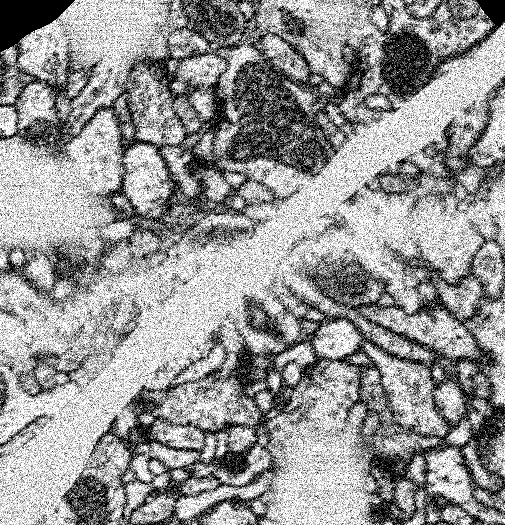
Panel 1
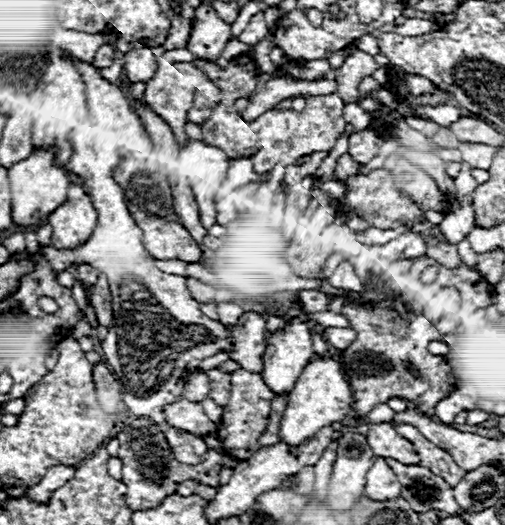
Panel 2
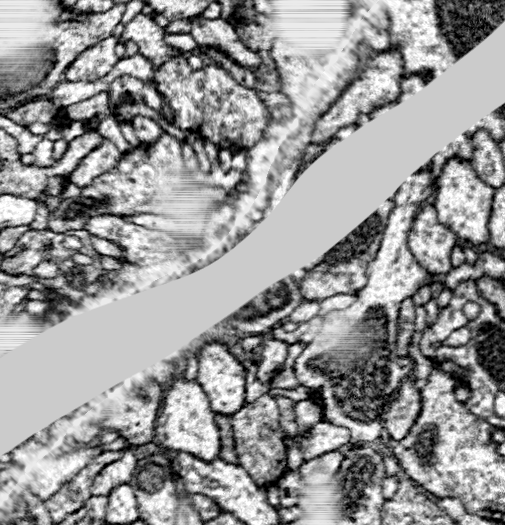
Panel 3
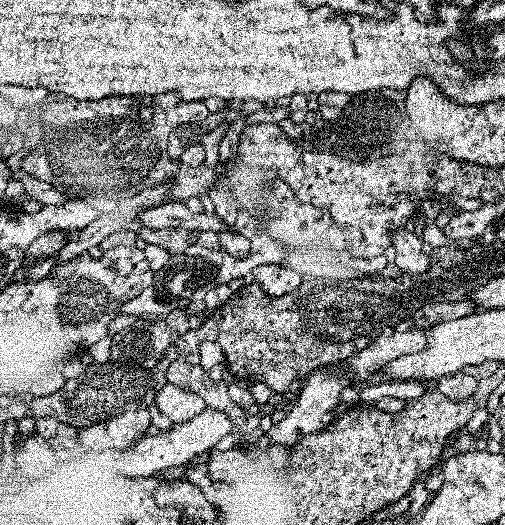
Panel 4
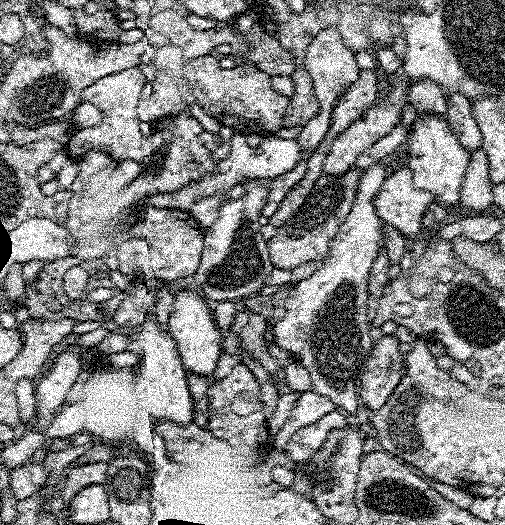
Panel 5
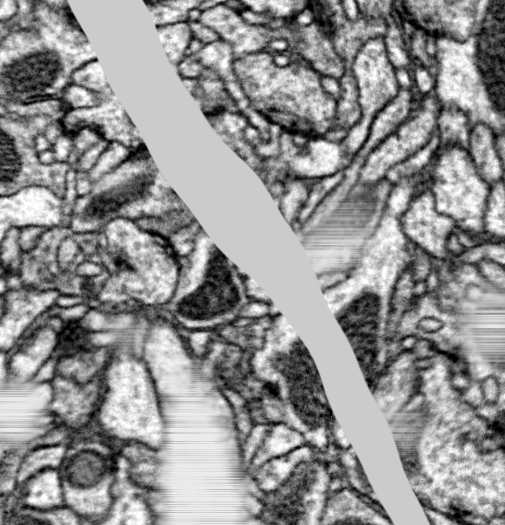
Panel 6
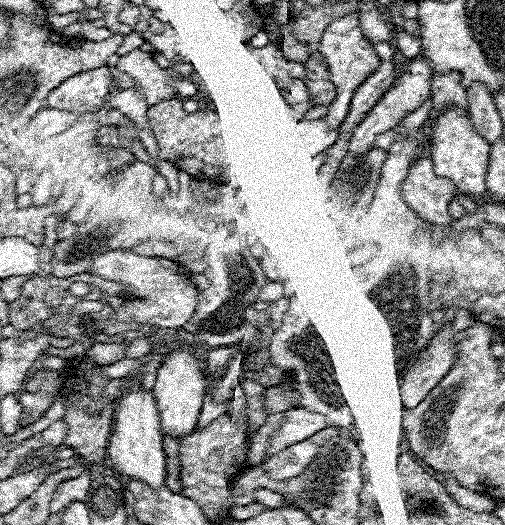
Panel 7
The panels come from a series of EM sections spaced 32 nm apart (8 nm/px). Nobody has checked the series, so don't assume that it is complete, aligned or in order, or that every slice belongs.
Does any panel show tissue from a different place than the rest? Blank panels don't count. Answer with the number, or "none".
4

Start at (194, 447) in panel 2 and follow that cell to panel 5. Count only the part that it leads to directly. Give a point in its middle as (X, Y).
(307, 441)

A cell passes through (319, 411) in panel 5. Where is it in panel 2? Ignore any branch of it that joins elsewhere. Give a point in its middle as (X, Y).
(189, 416)

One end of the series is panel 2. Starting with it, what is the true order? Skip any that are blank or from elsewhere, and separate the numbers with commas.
2, 1, 3, 7, 6, 5

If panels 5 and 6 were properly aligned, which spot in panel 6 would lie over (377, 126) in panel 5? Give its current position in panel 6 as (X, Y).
(407, 144)

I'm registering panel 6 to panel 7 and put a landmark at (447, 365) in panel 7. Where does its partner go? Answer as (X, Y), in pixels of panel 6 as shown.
(405, 393)

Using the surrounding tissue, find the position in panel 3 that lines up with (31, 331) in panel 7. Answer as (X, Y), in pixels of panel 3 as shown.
(19, 277)

